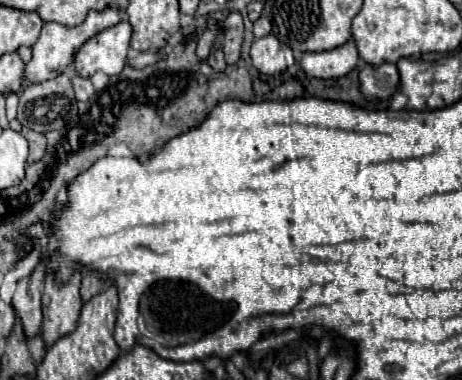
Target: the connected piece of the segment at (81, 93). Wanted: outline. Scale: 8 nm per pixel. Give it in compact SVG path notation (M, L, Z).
M73 76L73 88L75 88L75 98L77 100L87 100L87 98L91 98L95 94L95 88L93 88L89 78Z

